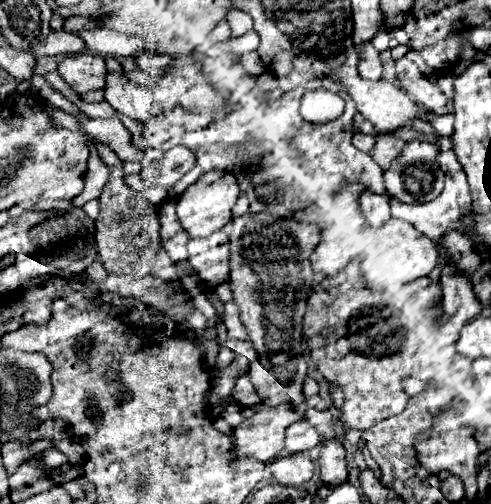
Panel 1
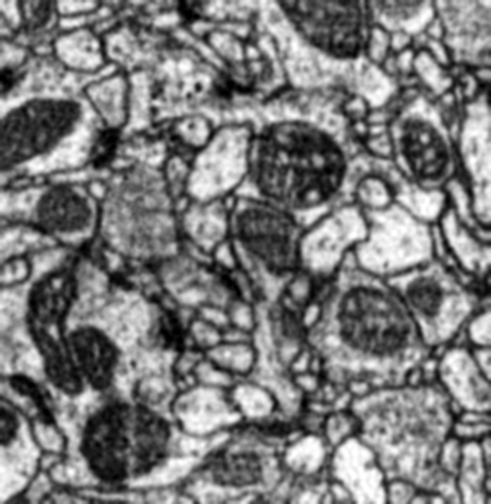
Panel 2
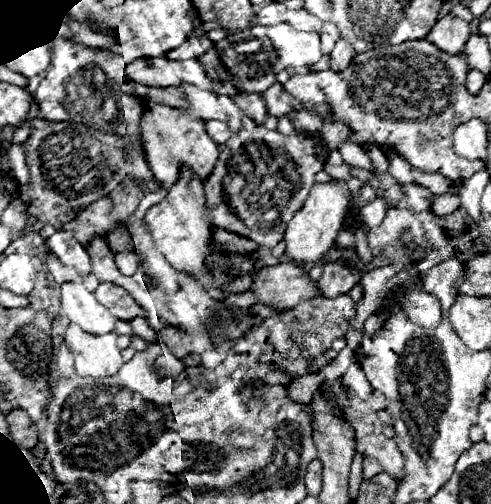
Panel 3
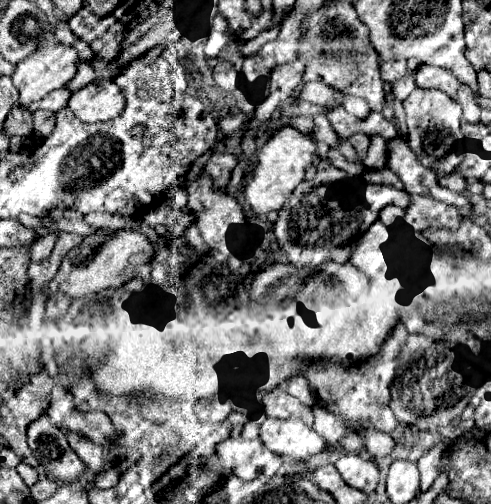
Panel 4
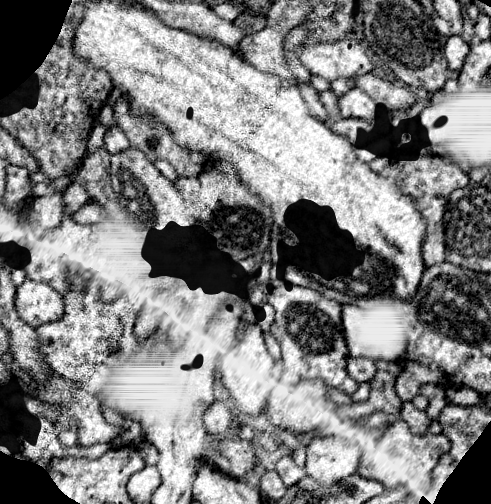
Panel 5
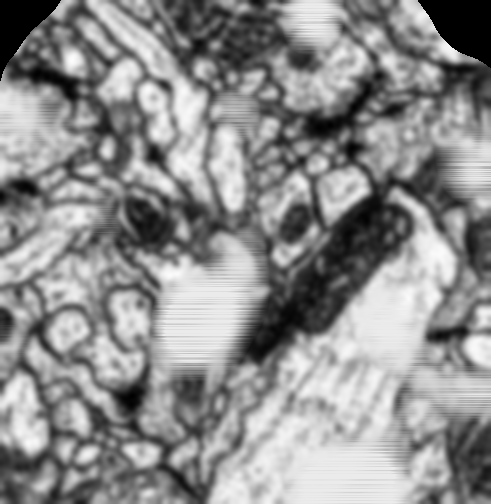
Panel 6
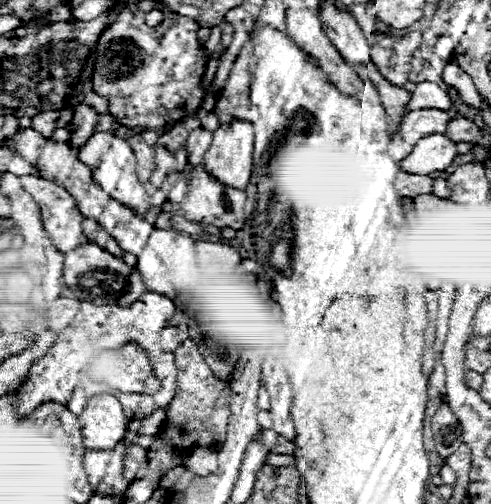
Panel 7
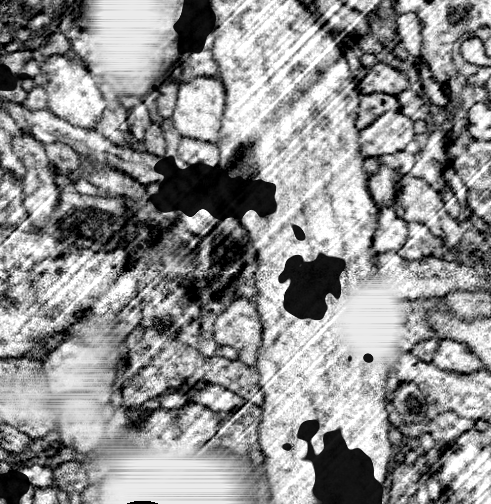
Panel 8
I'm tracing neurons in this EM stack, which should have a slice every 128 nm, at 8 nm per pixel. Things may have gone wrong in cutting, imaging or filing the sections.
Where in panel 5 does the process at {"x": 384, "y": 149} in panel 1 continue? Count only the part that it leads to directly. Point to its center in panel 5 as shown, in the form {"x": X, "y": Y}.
{"x": 316, "y": 389}

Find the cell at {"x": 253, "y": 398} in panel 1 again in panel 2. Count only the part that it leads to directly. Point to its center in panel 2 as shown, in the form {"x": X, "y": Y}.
{"x": 206, "y": 336}

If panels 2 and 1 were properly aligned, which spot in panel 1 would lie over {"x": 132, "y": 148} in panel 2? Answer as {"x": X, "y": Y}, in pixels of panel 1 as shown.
{"x": 131, "y": 171}

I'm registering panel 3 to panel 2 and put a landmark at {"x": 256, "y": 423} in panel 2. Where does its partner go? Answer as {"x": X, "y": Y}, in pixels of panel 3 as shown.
{"x": 56, "y": 304}

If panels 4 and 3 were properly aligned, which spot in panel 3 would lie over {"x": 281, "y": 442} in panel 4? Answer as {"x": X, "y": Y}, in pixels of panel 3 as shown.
{"x": 92, "y": 326}

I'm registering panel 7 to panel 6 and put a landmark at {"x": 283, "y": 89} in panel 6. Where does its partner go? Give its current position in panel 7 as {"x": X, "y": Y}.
{"x": 126, "y": 91}

